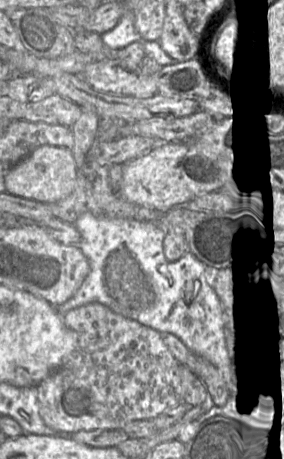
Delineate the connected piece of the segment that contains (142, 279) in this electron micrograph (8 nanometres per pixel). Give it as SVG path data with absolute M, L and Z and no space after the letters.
M86 212L74 224L80 233L78 246L89 261L90 271L76 293L65 303L55 306L57 311L64 315L74 308L97 302L161 334L171 333L177 336L189 350L205 358L217 368L225 382L227 393L238 405L241 373L236 364L236 349L233 354L226 340L222 305L215 290L207 282L205 265L189 252L179 260L169 262L163 249L166 232L157 223L97 217L91 212Z

